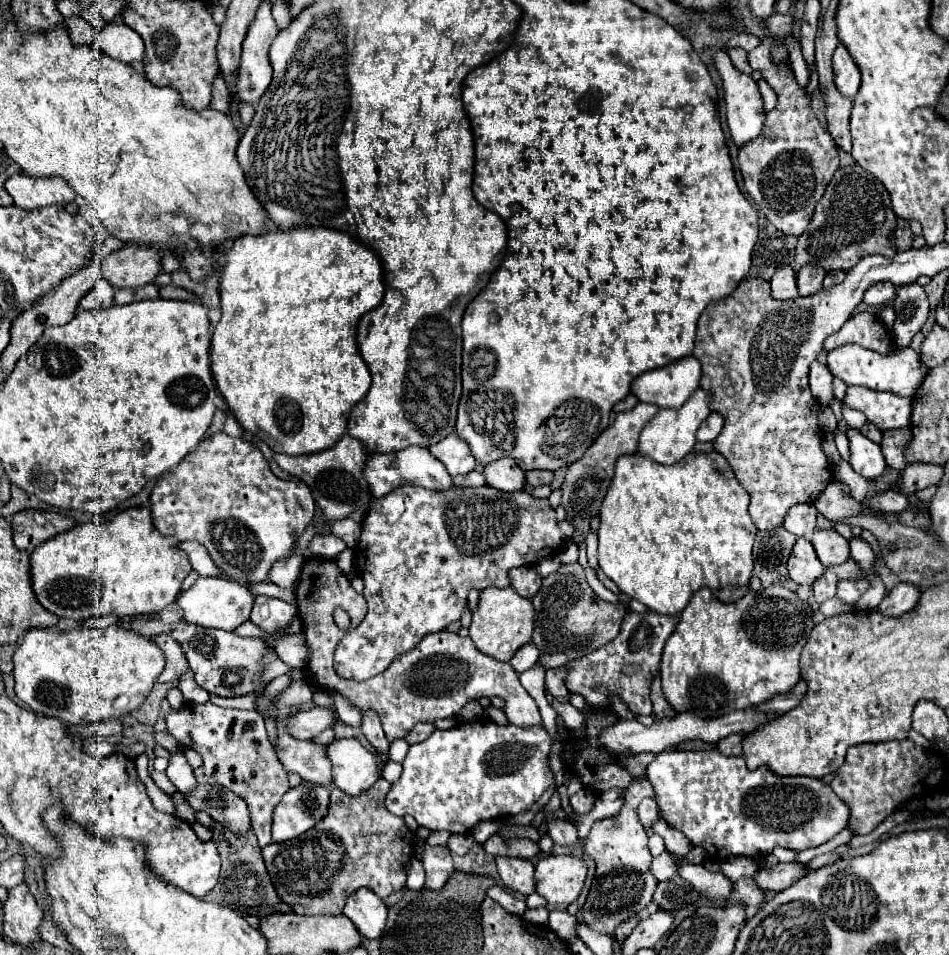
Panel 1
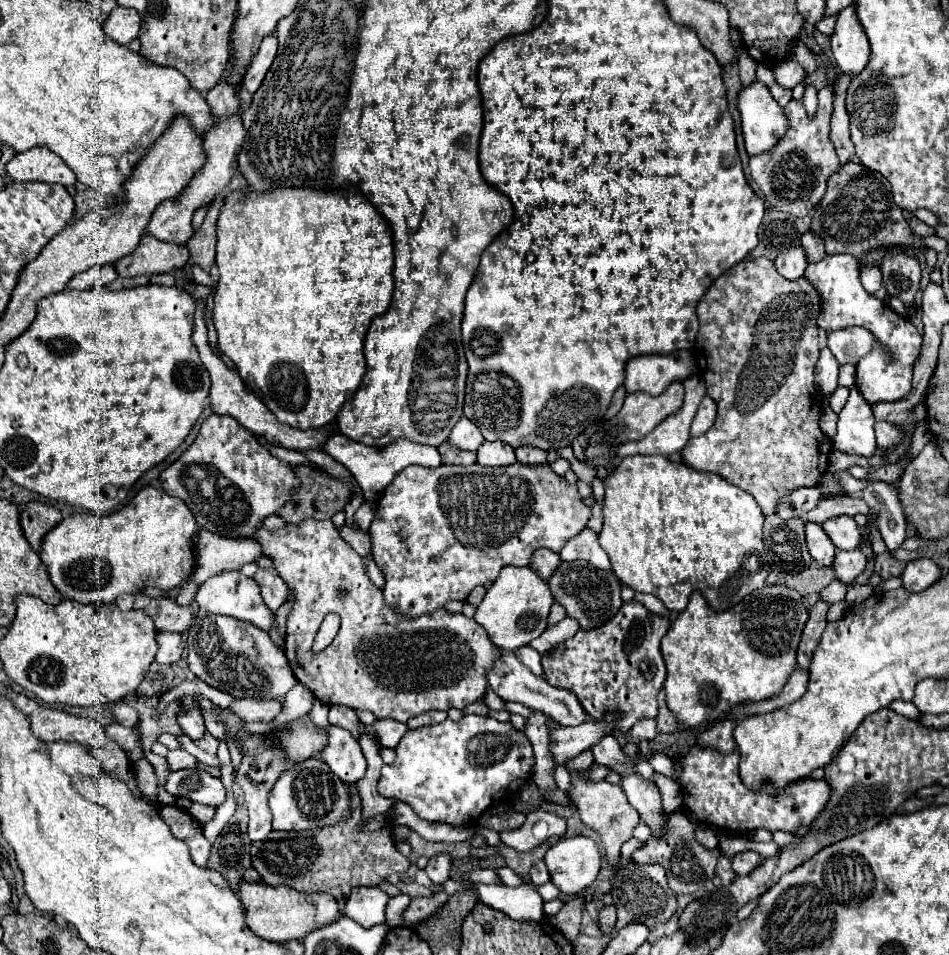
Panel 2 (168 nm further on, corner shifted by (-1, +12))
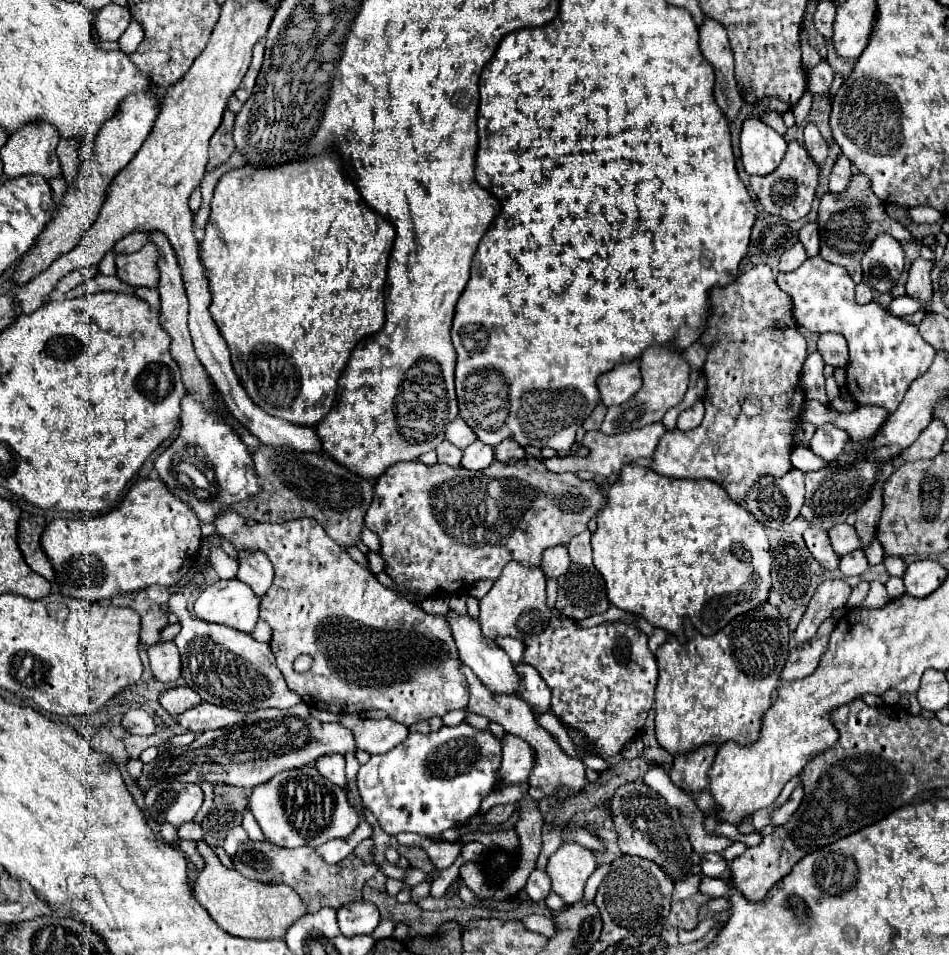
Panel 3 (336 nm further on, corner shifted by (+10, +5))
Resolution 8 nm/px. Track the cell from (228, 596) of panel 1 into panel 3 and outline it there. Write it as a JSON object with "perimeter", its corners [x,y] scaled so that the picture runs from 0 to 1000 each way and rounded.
{"perimeter":[[[231,607],[212,618],[205,643],[216,651],[237,653],[264,664],[273,649],[273,624],[252,607]]]}

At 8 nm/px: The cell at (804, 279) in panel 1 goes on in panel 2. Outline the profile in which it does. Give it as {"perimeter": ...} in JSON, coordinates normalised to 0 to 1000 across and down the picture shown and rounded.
{"perimeter":[[[847,244],[847,246],[845,246],[845,259],[847,259],[847,263],[849,263],[851,275],[862,275],[862,273],[866,273],[866,271],[870,269],[868,254],[866,254],[862,248],[858,248],[856,244]]]}

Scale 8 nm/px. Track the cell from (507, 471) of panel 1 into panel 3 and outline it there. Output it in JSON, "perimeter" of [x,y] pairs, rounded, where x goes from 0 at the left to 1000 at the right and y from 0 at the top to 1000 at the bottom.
{"perimeter":[[[503,461],[501,465],[492,467],[486,480],[486,488],[492,492],[509,492],[513,490],[513,486],[517,486],[522,482],[519,477],[519,469],[509,465],[507,461]]]}

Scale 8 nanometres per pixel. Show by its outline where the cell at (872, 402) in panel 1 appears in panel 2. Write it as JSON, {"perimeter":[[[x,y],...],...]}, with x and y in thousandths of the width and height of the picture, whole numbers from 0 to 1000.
{"perimeter":[[[889,265],[870,267],[866,273],[862,273],[862,277],[851,277],[847,290],[864,305],[866,311],[866,328],[862,332],[862,342],[868,347],[883,347],[898,340],[915,345],[925,355],[929,366],[919,366],[903,380],[902,405],[917,424],[929,420],[950,420],[959,414],[961,407],[961,382],[969,372],[972,351],[955,332],[944,328],[925,311],[913,307],[902,282],[902,271]]]}

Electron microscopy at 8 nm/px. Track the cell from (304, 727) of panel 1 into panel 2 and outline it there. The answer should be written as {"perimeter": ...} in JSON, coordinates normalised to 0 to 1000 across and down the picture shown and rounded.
{"perimeter":[[[253,732],[247,738],[242,738],[242,742],[255,751],[257,755],[276,755],[282,757],[289,751],[293,751],[293,747],[299,742],[297,734],[272,734],[272,732]]]}

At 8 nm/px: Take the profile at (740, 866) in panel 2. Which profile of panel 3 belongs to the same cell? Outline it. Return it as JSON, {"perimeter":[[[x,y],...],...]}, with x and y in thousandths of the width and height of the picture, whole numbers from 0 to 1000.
{"perimeter":[[[745,892],[743,896],[739,896],[739,913],[743,917],[751,917],[751,919],[758,919],[766,913],[768,905],[766,901],[762,901],[758,894],[753,892]]]}

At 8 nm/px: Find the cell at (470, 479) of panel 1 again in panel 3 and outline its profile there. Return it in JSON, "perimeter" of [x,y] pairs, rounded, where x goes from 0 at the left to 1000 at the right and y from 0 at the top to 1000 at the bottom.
{"perimeter":[[[467,461],[463,467],[460,467],[460,477],[463,477],[463,484],[467,486],[473,486],[473,488],[484,488],[486,486],[486,471],[479,469],[475,463]]]}

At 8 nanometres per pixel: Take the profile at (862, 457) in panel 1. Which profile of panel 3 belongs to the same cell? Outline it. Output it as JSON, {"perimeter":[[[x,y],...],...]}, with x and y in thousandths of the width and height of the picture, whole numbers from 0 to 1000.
{"perimeter":[[[867,444],[859,450],[859,454],[852,463],[852,471],[859,477],[867,480],[869,484],[876,484],[888,473],[893,463],[895,463],[895,454],[890,450],[878,446],[878,444]]]}

